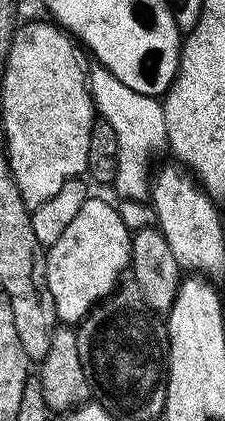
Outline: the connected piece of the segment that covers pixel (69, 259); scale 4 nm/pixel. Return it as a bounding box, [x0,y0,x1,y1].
[47,198,132,326]

